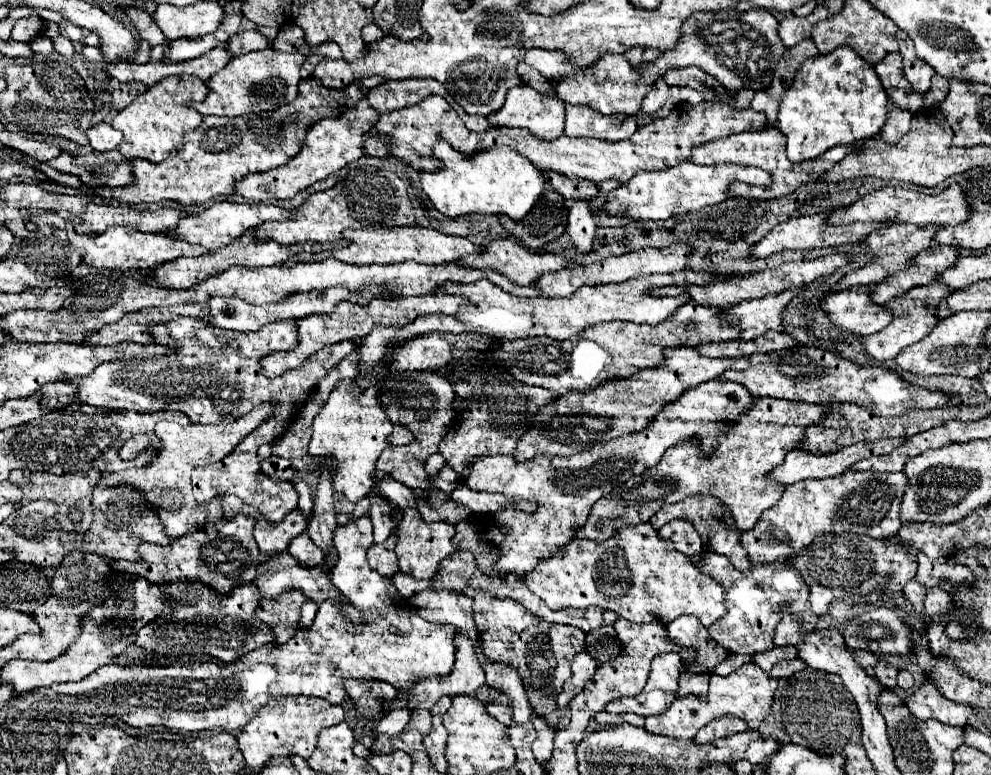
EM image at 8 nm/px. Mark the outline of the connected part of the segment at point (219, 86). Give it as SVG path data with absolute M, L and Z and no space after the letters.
M271 47L257 53L247 53L243 57L235 57L207 81L209 87L207 99L202 102L189 101L187 105L203 116L217 117L239 117L249 113L273 111L285 103L291 103L297 97L297 85L301 81L299 71L303 63L305 55L283 53Z

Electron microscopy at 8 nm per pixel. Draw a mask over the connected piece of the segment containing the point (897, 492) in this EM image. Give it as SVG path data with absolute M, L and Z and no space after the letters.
M847 471L847 473L843 473L839 477L831 477L831 479L805 479L799 483L787 485L779 503L767 511L763 511L753 529L743 531L741 545L751 555L751 563L777 563L777 561L783 563L783 559L787 559L787 555L793 555L795 551L803 551L819 533L851 531L851 533L861 533L861 535L871 535L871 537L895 535L895 531L899 531L899 527L901 527L899 507L901 507L903 495L905 495L907 481L909 479L903 473Z

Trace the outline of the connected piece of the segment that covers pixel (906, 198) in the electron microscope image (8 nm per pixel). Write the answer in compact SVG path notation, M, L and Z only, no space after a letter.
M955 183L949 189L937 193L937 195L925 195L915 189L905 189L905 187L883 187L871 195L865 195L857 203L837 209L831 213L829 223L843 225L843 223L855 223L855 221L891 221L891 223L911 223L911 225L959 225L965 223L971 215L969 201L965 199L965 189L963 185Z

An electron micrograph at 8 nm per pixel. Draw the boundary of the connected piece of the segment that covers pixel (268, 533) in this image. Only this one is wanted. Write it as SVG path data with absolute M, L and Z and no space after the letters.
M297 507L295 511L291 511L287 515L287 519L279 521L279 523L267 523L261 515L257 517L257 527L253 531L255 541L261 549L263 555L279 555L283 553L291 539L295 539L297 535L301 535L307 529L307 517L303 515L303 511Z

